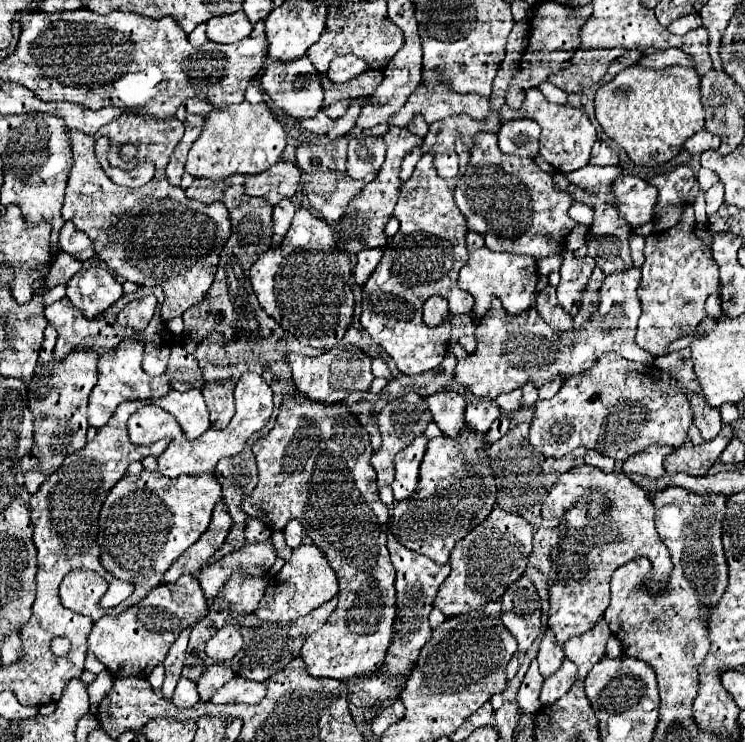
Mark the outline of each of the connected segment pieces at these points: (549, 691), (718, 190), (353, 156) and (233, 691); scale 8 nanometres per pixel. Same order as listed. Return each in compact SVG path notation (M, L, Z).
M563 659L561 669L557 669L557 673L553 673L553 675L549 675L545 679L543 689L541 689L541 703L543 705L551 705L559 697L563 697L571 689L575 677L577 677L575 663L569 663L567 659Z
M721 181L715 183L715 185L707 191L705 199L707 199L707 213L709 213L709 215L715 213L715 211L723 205L723 183L721 183Z
M353 137L347 151L347 173L353 179L363 179L381 169L385 159L383 137Z
M233 677L229 683L225 683L215 695L213 703L257 703L265 697L267 683L251 681L245 677Z

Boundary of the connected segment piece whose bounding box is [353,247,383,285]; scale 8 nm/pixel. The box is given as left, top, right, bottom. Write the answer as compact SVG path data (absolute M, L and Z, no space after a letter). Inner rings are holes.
M379 247L377 249L365 249L365 251L357 253L357 265L353 269L353 277L359 285L363 285L371 277L381 255L383 255L383 249L379 249Z

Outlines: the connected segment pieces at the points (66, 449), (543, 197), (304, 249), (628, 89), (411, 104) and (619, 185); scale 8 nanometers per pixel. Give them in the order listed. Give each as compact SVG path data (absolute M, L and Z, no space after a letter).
M79 349L67 353L67 357L59 361L49 361L37 367L31 383L27 385L29 391L29 409L33 411L33 425L35 425L35 447L31 455L39 461L35 469L29 469L25 473L25 489L29 493L35 493L39 485L55 473L63 459L71 455L73 451L81 449L87 439L87 397L91 393L91 387L97 383L97 359L99 355L89 349Z
M479 133L477 135L475 147L471 149L471 161L467 165L467 171L455 187L455 203L465 217L469 231L481 233L485 239L485 245L491 251L531 255L537 261L551 257L551 255L559 255L565 249L567 235L577 225L569 217L569 207L573 205L573 197L567 191L561 191L553 183L551 173L539 169L533 159L529 159L529 157L521 159L517 155L501 153L495 133Z
M307 209L295 213L281 247L265 251L251 267L253 291L261 307L297 339L321 335L321 347L331 349L345 335L353 317L351 259L341 251L333 229Z
M631 65L597 89L595 115L603 131L625 149L635 165L667 163L691 135L703 129L705 113L699 95L699 75L695 69L683 67L655 71Z
M441 81L435 85L419 83L407 103L389 117L389 125L407 127L413 117L421 115L431 125L433 121L445 119L447 115L467 113L473 119L485 119L489 115L489 99L479 95L461 95L449 91L449 83Z
M623 175L617 177L613 193L619 199L617 209L621 217L627 219L629 225L639 227L653 221L659 199L659 191L653 185L635 175Z

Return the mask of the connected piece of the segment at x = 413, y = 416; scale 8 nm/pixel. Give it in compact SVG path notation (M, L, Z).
M405 393L393 401L389 401L383 411L379 413L379 431L383 435L383 445L379 451L373 453L371 457L371 467L375 469L377 473L377 487L385 487L385 485L391 485L393 483L393 459L395 455L405 449L417 435L423 435L427 423L431 421L431 415L429 415L429 407L425 403L423 397L415 395L415 393Z

